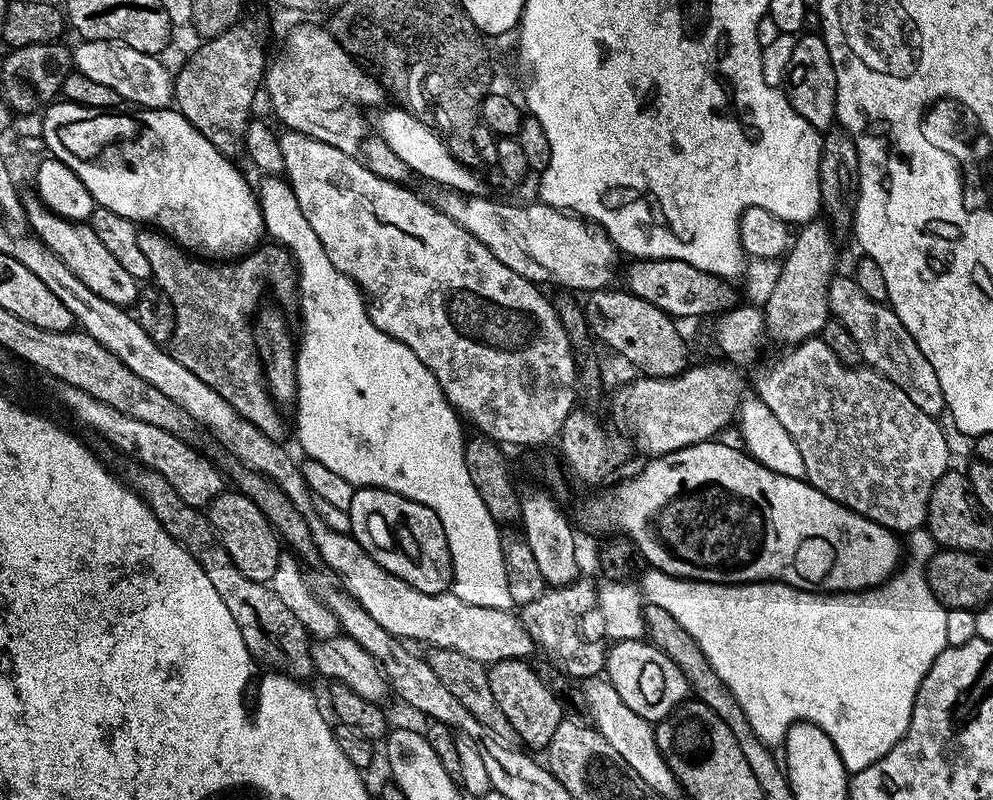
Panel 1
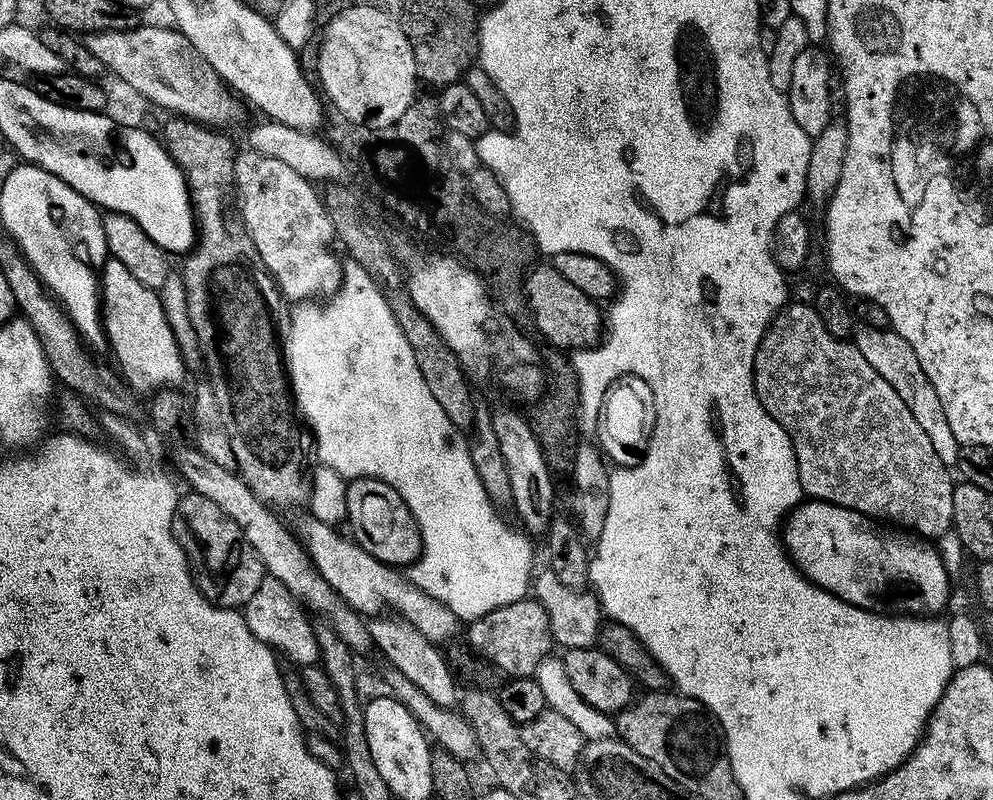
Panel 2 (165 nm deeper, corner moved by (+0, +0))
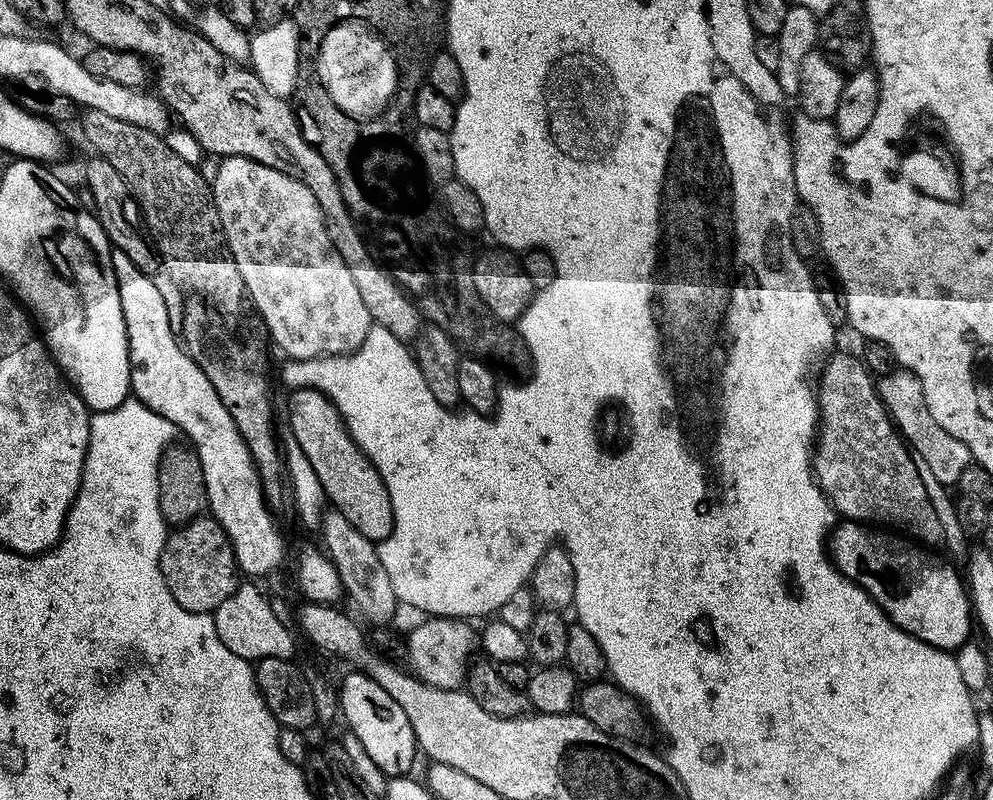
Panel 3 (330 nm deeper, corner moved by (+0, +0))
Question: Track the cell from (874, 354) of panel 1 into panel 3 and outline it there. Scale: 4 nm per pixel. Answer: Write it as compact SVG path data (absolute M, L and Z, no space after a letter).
M895 370L879 377L878 391L880 401L886 406L890 418L896 424L896 429L904 437L904 443L913 453L922 456L923 461L930 466L931 473L938 478L938 482L947 486L959 485L962 470L966 470L973 463L970 450L954 434L946 434L942 426L934 420L930 406L926 406L926 394L922 394L922 382L910 371Z

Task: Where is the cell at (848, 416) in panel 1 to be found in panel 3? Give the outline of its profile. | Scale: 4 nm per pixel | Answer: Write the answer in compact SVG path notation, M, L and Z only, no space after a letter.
M829 355L823 365L816 393L818 409L818 435L814 441L812 475L816 484L823 490L824 497L832 503L832 508L845 521L863 522L869 526L883 526L895 530L924 546L943 545L941 523L934 514L926 487L919 478L918 470L912 461L913 453L896 424L890 418L886 406L880 401L877 381L859 355Z

